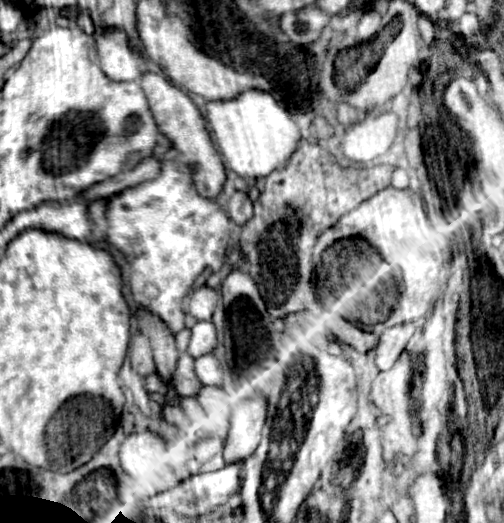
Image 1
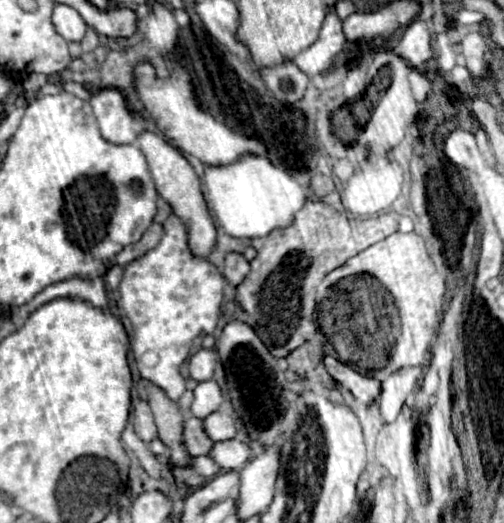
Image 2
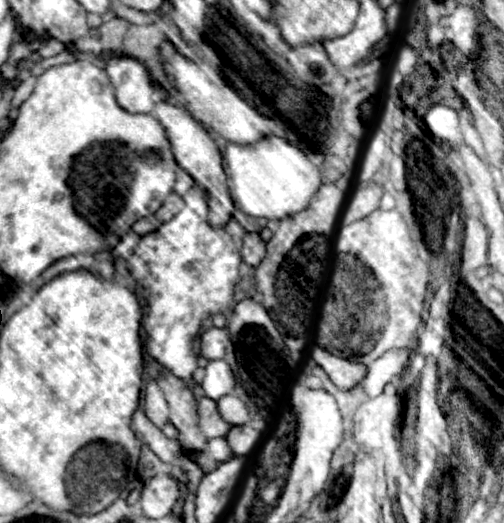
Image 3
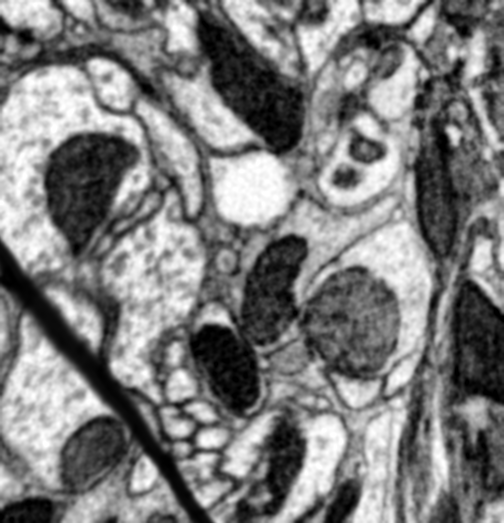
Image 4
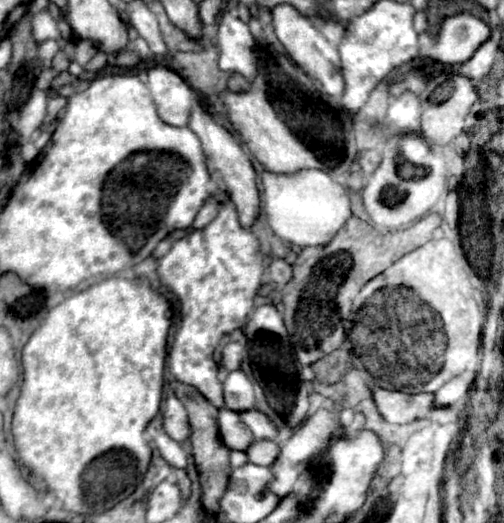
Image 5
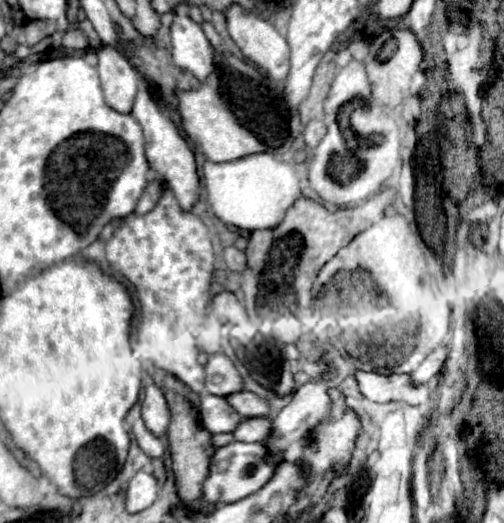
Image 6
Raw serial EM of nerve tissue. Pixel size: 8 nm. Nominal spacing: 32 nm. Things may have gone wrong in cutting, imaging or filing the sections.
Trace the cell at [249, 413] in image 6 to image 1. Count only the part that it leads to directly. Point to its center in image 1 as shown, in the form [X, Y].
[209, 369]

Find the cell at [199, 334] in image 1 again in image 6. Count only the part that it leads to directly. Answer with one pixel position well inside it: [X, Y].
[222, 380]

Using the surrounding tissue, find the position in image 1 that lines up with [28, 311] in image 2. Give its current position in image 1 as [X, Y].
[4, 240]

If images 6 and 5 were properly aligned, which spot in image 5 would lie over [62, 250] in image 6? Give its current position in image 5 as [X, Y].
[115, 265]

